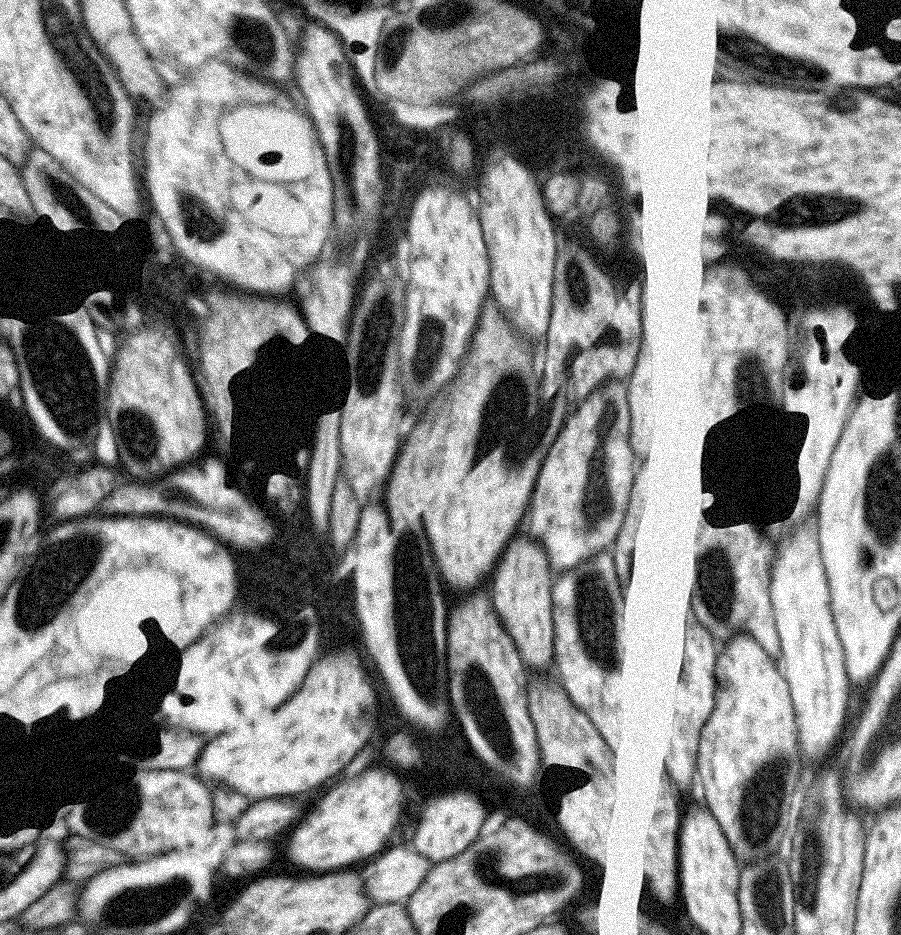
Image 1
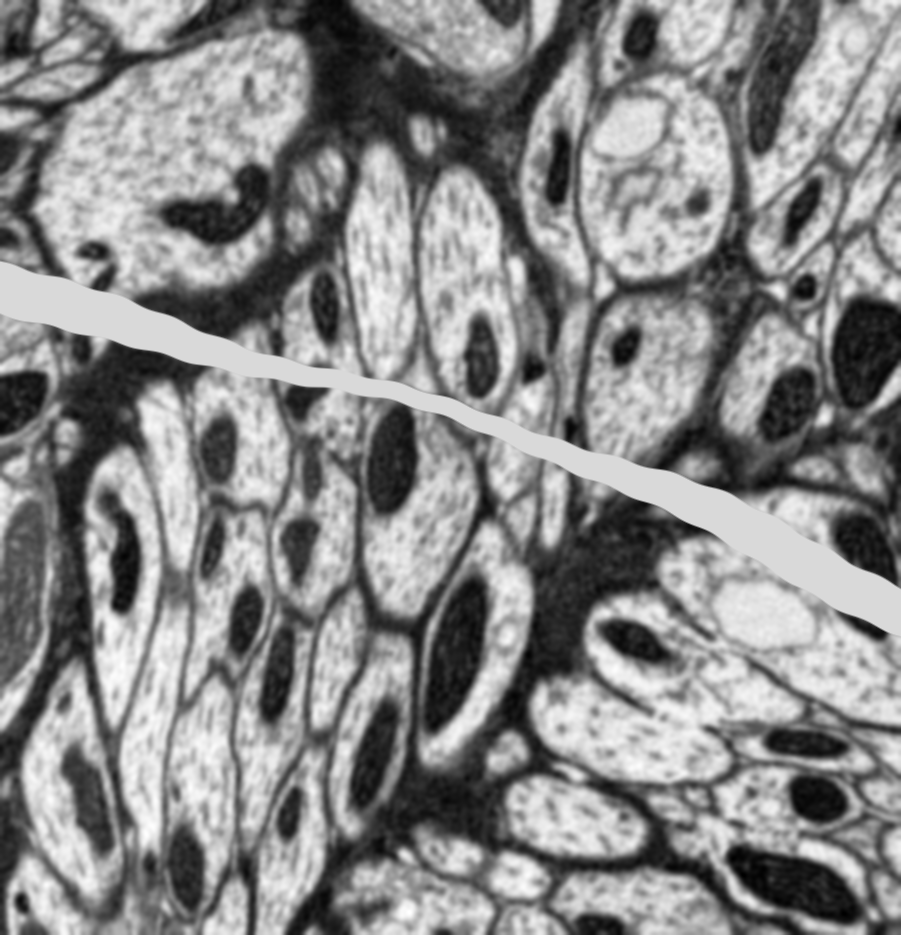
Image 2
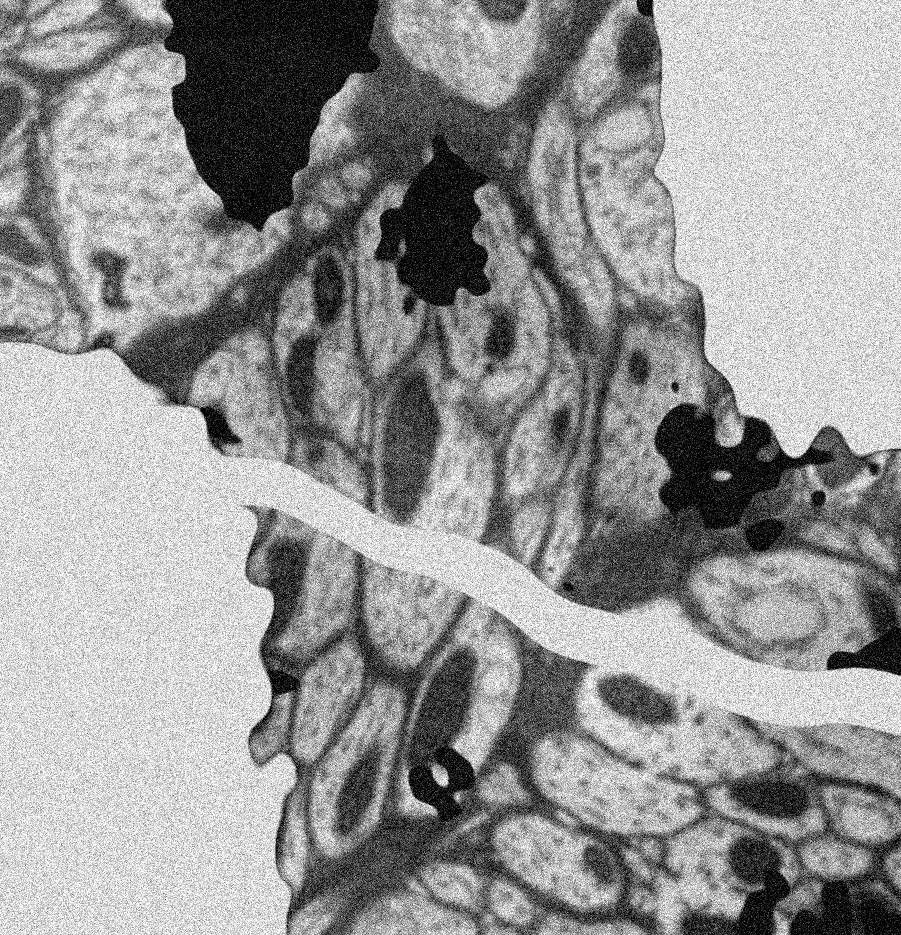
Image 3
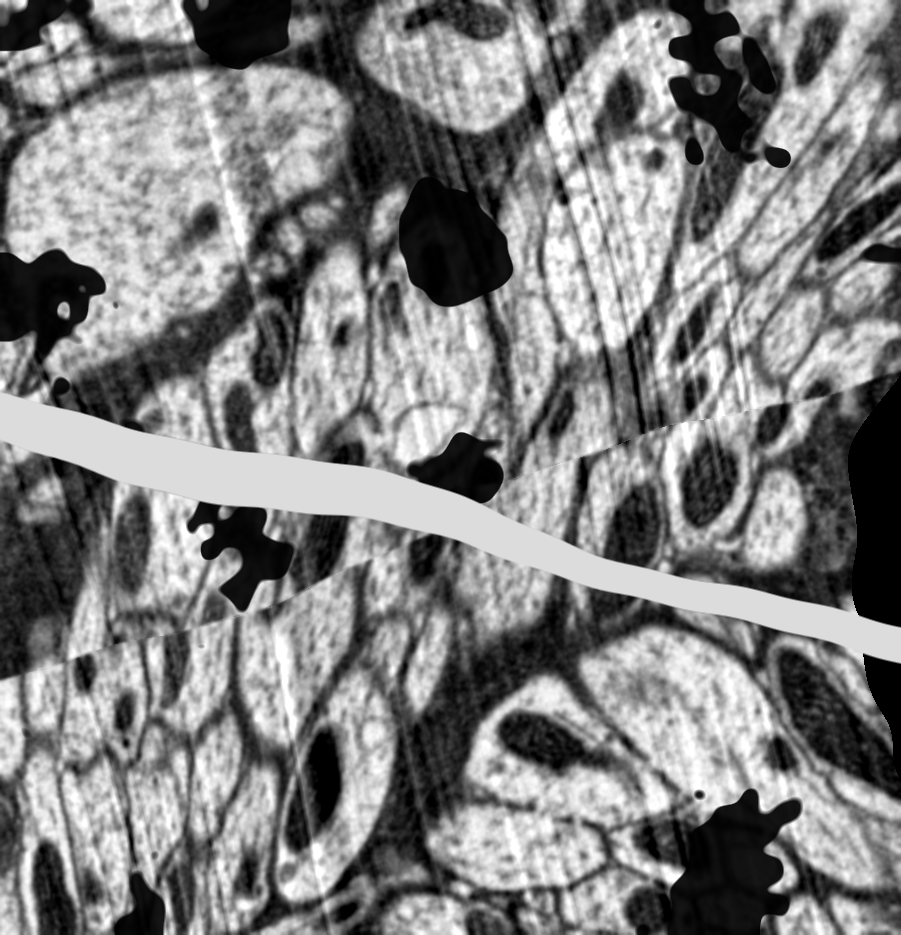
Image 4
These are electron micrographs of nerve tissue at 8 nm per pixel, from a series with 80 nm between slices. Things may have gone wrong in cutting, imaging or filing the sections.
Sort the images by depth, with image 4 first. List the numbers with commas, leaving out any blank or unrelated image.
4, 3, 2, 1

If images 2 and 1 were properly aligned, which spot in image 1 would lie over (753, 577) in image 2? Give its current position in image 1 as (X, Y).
(139, 572)

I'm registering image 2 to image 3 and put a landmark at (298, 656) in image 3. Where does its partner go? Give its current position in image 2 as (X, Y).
(307, 641)

